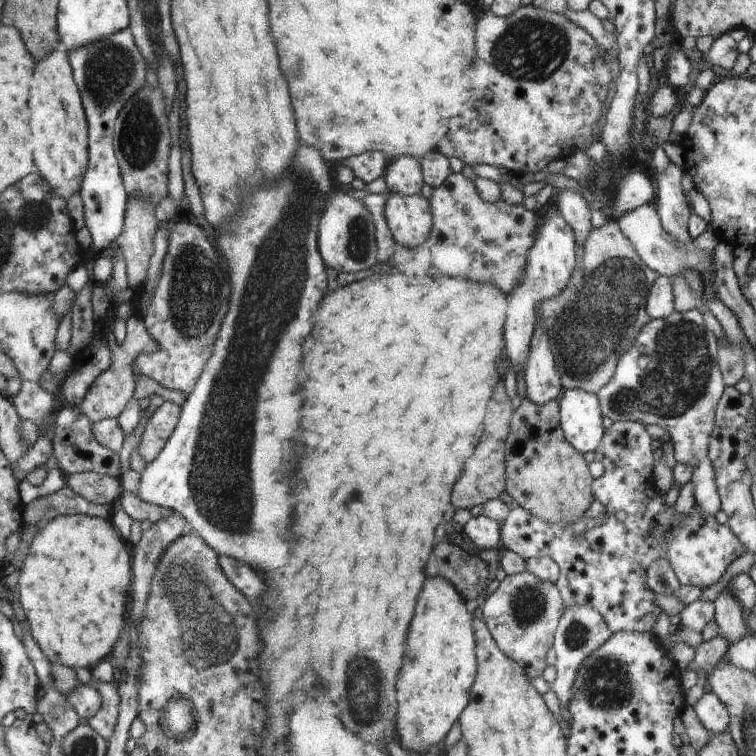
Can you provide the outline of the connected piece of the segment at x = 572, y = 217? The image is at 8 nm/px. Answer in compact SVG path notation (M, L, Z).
M560 190L554 206L569 221L570 228L574 231L574 238L578 241L578 246L582 247L594 228L590 223L591 213L585 198L574 190Z

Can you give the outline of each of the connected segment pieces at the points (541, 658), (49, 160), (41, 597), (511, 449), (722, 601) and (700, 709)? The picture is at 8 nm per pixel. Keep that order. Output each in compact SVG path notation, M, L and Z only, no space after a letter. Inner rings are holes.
M528 571L506 575L498 588L487 595L481 609L482 619L488 625L500 652L522 665L531 681L540 676L546 668L546 654L552 648L552 640L556 640L557 627L565 612L564 598L557 584L540 580Z
M66 50L52 52L46 56L44 60L39 60L39 72L30 82L30 120L28 124L34 130L34 154L33 159L37 163L37 171L45 177L50 183L50 188L62 197L62 200L69 200L73 195L81 192L81 184L85 178L86 169L88 167L88 148L87 148L87 133L88 126L85 116L85 111L82 105L82 100L76 87L76 82L72 75L72 68L69 62L69 53Z
M87 514L57 515L44 521L28 546L26 558L22 560L21 576L17 587L18 597L30 624L33 639L44 656L52 663L68 668L87 668L104 660L114 642L121 638L120 628L126 612L126 604L131 600L132 574L130 556L120 538L106 519Z
M524 398L520 406L514 410L513 424L510 427L509 440L506 443L506 492L513 498L515 506L526 509L526 512L548 522L548 524L575 524L576 518L582 516L590 502L592 492L590 484L592 478L588 474L588 466L582 458L582 453L573 447L561 428L560 401L543 405L534 404L534 401Z
M727 586L714 600L715 621L720 629L719 635L728 640L728 646L740 642L747 635L745 612Z
M712 692L704 693L702 698L694 704L694 708L698 720L706 730L709 730L712 734L728 731L731 714L729 708L716 694Z

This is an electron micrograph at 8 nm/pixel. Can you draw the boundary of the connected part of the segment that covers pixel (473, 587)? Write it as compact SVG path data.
M442 542L430 556L430 578L446 578L468 602L475 602L488 583L488 564L462 548Z

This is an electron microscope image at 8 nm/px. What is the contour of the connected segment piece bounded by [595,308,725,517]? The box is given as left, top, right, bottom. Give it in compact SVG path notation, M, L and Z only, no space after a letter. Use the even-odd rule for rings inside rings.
M694 308L686 312L674 310L665 319L651 318L638 332L634 345L621 356L616 364L616 374L595 395L601 397L602 412L610 420L658 425L668 432L676 462L692 466L690 482L694 484L694 506L708 516L715 517L721 510L721 497L717 491L716 468L709 458L709 439L716 426L717 404L724 392L724 381L717 361L717 338L706 327L704 316Z

